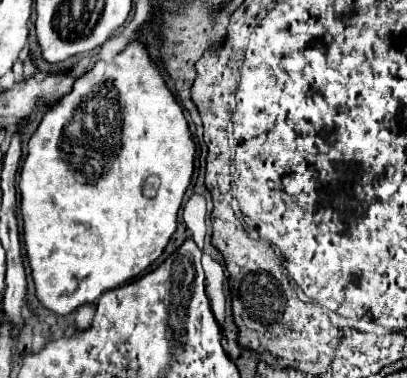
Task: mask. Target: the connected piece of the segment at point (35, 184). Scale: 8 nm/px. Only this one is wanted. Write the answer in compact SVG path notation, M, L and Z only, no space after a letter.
M142 38L132 40L112 60L108 60L108 62L98 60L94 64L94 68L84 74L84 78L76 80L72 92L68 96L64 96L56 106L52 106L44 114L36 132L28 140L28 154L20 168L18 188L20 188L20 214L22 214L22 244L26 250L28 264L32 268L32 280L36 286L38 302L46 310L50 310L58 316L66 316L82 304L96 302L100 298L100 294L104 294L106 290L118 288L118 286L126 284L126 280L132 280L140 272L144 272L164 252L166 244L170 242L170 238L176 230L176 216L178 216L184 192L190 186L192 172L194 172L194 156L196 156L196 144L190 134L184 110L176 102L174 94L170 92L162 70L150 58L146 42Z

